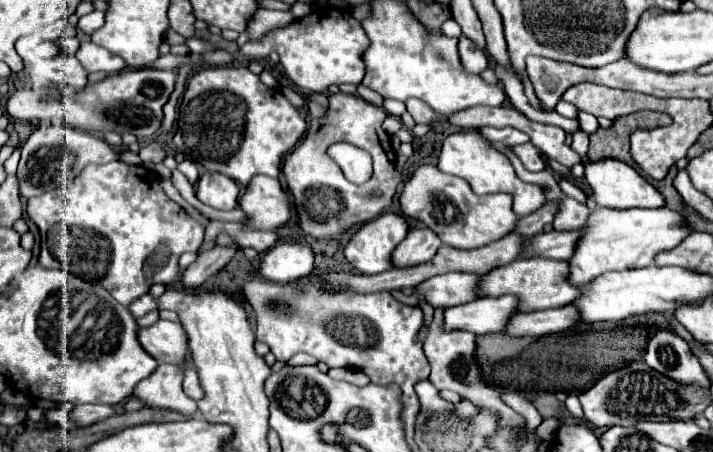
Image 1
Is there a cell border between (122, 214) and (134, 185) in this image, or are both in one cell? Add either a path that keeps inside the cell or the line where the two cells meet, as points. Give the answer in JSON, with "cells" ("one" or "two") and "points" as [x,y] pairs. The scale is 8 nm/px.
{"cells":"one","points":[[120,196]]}

